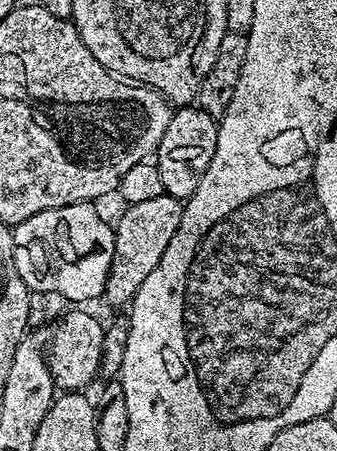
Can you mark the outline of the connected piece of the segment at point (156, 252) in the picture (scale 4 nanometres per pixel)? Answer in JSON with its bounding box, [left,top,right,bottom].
[103,193,185,308]

